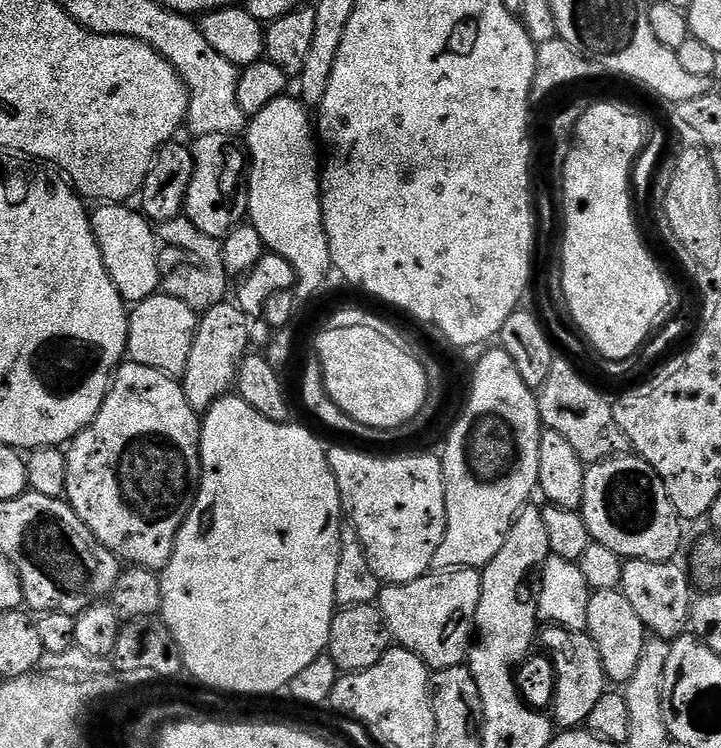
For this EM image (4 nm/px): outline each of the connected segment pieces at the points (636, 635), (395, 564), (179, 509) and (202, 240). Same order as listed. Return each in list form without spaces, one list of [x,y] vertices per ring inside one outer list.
[[[619,588],[614,590],[598,590],[590,598],[590,607],[586,610],[588,637],[594,642],[598,654],[602,658],[604,675],[616,686],[623,686],[634,678],[634,670],[638,670],[638,662],[642,659],[642,646],[646,639],[646,629],[642,618],[638,618],[634,606],[630,606],[626,594]]]
[[[348,448],[327,449],[338,482],[340,506],[354,526],[381,585],[409,584],[429,575],[434,554],[446,534],[444,466],[436,456],[367,456]]]
[[[131,362],[121,363],[116,369],[112,386],[108,389],[106,398],[100,407],[100,413],[94,418],[90,426],[86,426],[71,441],[66,455],[68,465],[66,466],[66,499],[73,510],[86,522],[86,526],[125,565],[138,568],[148,568],[151,572],[159,573],[170,562],[172,551],[176,545],[176,535],[182,526],[182,522],[188,517],[188,511],[192,508],[192,501],[196,498],[196,490],[200,486],[200,425],[201,417],[194,410],[190,410],[190,402],[186,402],[181,381],[179,379],[162,374],[158,370],[150,370],[150,366],[133,364]]]
[[[181,214],[159,225],[158,240],[161,245],[169,244],[180,252],[185,252],[192,260],[184,260],[172,273],[165,275],[162,280],[163,295],[170,298],[178,298],[178,302],[186,302],[197,312],[203,314],[207,308],[213,308],[225,303],[230,292],[230,277],[226,266],[222,262],[221,241],[210,234],[202,234],[194,222],[190,222],[187,216]]]

